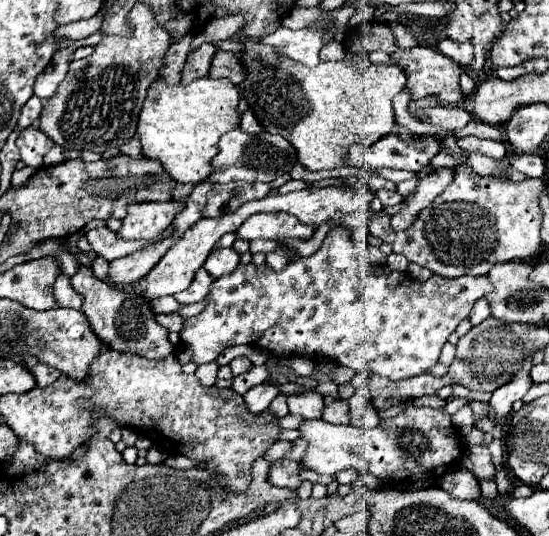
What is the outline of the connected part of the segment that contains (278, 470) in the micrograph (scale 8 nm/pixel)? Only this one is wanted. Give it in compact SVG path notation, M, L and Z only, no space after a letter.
M282 459L282 461L276 461L272 465L272 469L270 469L270 483L296 491L304 483L300 479L300 473L302 473L300 463L290 461L290 459Z

